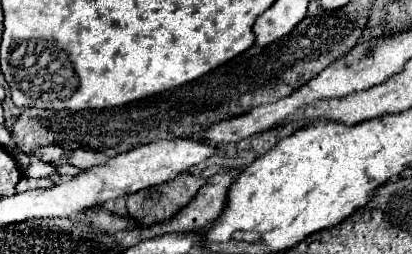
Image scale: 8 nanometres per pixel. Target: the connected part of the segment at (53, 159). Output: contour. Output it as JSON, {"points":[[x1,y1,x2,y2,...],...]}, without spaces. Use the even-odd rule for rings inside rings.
{"points":[[49,145,36,150,33,154,44,162,60,165,64,158,64,152,65,150,63,147,58,147,58,145]]}

